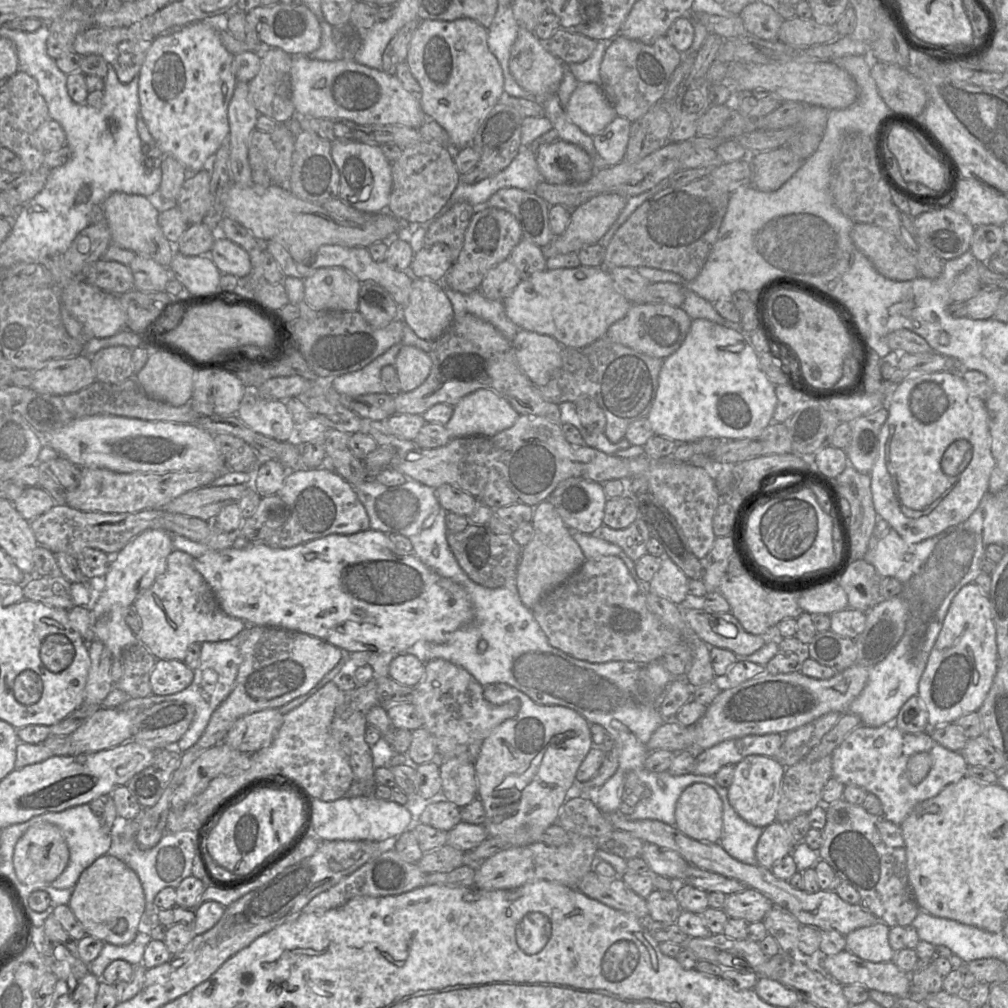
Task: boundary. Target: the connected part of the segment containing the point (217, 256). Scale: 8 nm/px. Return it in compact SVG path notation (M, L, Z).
M217 235L209 256L221 274L245 278L251 272L247 251L222 235Z

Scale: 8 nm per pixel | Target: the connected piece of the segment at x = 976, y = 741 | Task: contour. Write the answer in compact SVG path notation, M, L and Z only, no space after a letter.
M983 735L969 739L961 753L969 766L984 767L996 773L1004 770L1003 756Z

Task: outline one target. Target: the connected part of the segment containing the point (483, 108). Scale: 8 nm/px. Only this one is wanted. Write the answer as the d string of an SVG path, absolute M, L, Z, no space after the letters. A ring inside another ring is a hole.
M470 18L421 20L406 61L421 86L419 100L424 113L448 132L451 149L470 145L486 116L505 95L502 68L488 46L488 29Z

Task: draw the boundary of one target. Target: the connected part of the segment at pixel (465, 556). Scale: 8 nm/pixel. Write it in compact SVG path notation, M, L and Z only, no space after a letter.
M469 524L461 532L448 532L447 543L460 568L474 583L497 589L516 579L522 548L511 535L495 535L483 525Z

